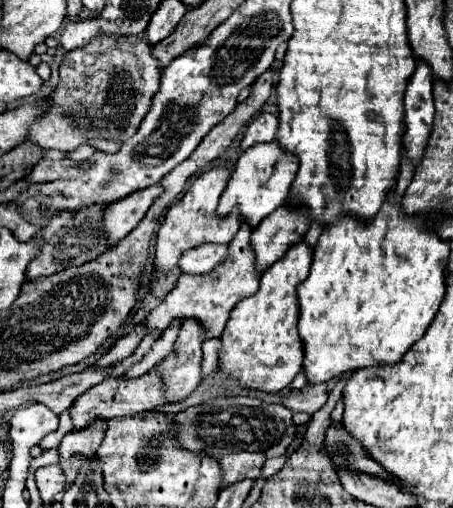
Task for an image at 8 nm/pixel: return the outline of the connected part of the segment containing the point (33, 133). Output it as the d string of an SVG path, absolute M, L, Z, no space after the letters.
M99 36L91 44L67 52L59 68L61 82L55 88L51 112L47 112L37 124L31 126L27 140L39 144L41 148L55 150L75 150L81 144L89 144L101 152L117 152L139 128L143 116L151 108L151 100L159 90L161 68L151 56L151 46L135 36Z

